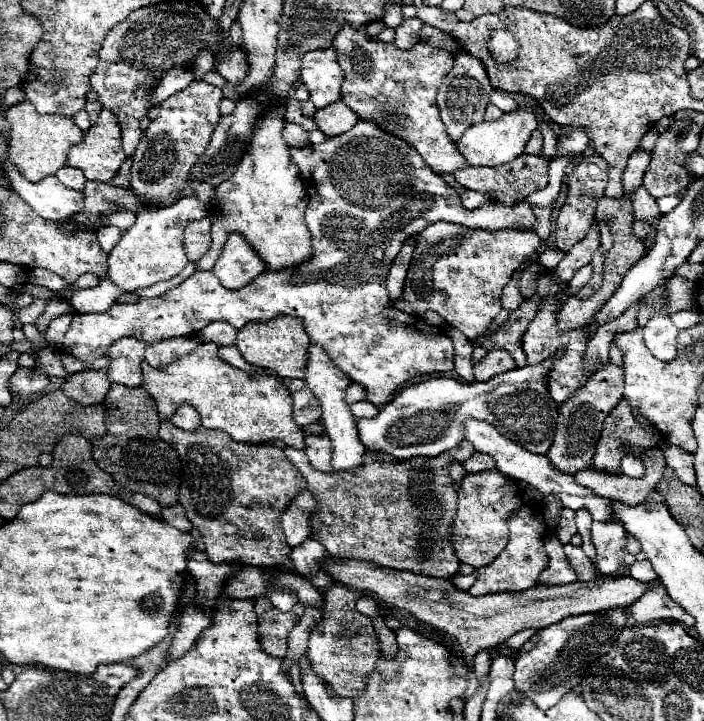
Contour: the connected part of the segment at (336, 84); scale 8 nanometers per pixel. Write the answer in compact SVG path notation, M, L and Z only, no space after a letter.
M332 46L306 52L302 56L300 70L300 78L310 90L310 100L314 106L322 108L340 100L342 68L336 62L336 50Z

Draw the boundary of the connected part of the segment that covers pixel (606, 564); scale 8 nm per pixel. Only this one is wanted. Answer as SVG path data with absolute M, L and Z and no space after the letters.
M592 522L590 528L592 544L596 548L596 566L600 574L610 576L618 570L618 566L632 564L636 558L624 550L626 542L626 530L622 524L610 524L610 522Z

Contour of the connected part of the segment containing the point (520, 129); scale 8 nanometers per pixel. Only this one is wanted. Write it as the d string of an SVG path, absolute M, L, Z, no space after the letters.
M522 106L514 112L506 112L494 122L480 122L476 126L470 126L456 142L456 148L470 166L500 166L502 162L510 162L512 158L524 154L524 146L536 128L538 120L534 110L530 106Z

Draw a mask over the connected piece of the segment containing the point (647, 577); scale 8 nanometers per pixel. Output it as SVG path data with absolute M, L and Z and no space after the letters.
M648 560L634 562L630 566L630 576L636 578L638 582L656 582L658 580L658 576L656 576L656 572L654 572L654 568L652 568L652 564Z

